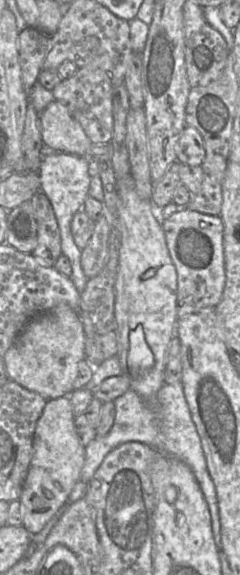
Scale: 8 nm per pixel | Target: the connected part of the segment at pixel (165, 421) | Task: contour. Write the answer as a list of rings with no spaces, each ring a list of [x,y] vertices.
[[[177,382],[164,384],[157,393],[153,404],[145,402],[132,389],[127,390],[126,393],[116,398],[113,403],[115,406],[115,418],[112,428],[105,436],[96,437],[85,446],[85,460],[80,473],[80,476],[83,477],[83,482],[79,480],[75,484],[66,504],[56,512],[56,514],[46,523],[44,528],[39,533],[31,535],[32,548],[41,545],[45,541],[49,532],[61,518],[68,505],[75,503],[80,498],[84,498],[87,489],[87,483],[93,477],[105,456],[114,448],[123,443],[136,441],[156,449],[160,453],[172,456],[190,467],[202,490],[210,511],[212,533],[215,544],[218,550],[222,550],[216,489],[207,470],[206,459],[203,453],[201,440],[196,426],[192,420],[182,383]]]

